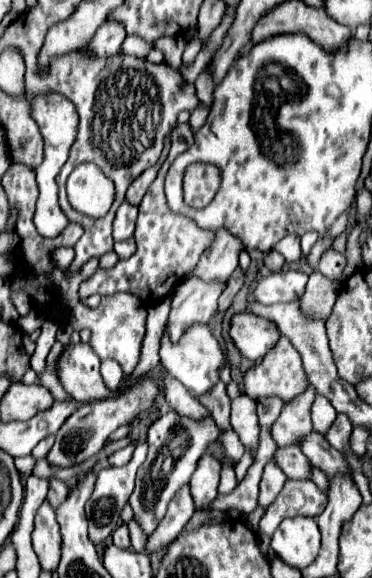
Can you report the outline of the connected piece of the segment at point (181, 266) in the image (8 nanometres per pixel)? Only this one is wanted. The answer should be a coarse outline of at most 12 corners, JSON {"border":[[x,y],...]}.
{"border":[[188,122],[140,204],[138,250],[80,284],[80,298],[166,298],[198,264],[212,232],[172,212],[164,176],[192,146]]}

